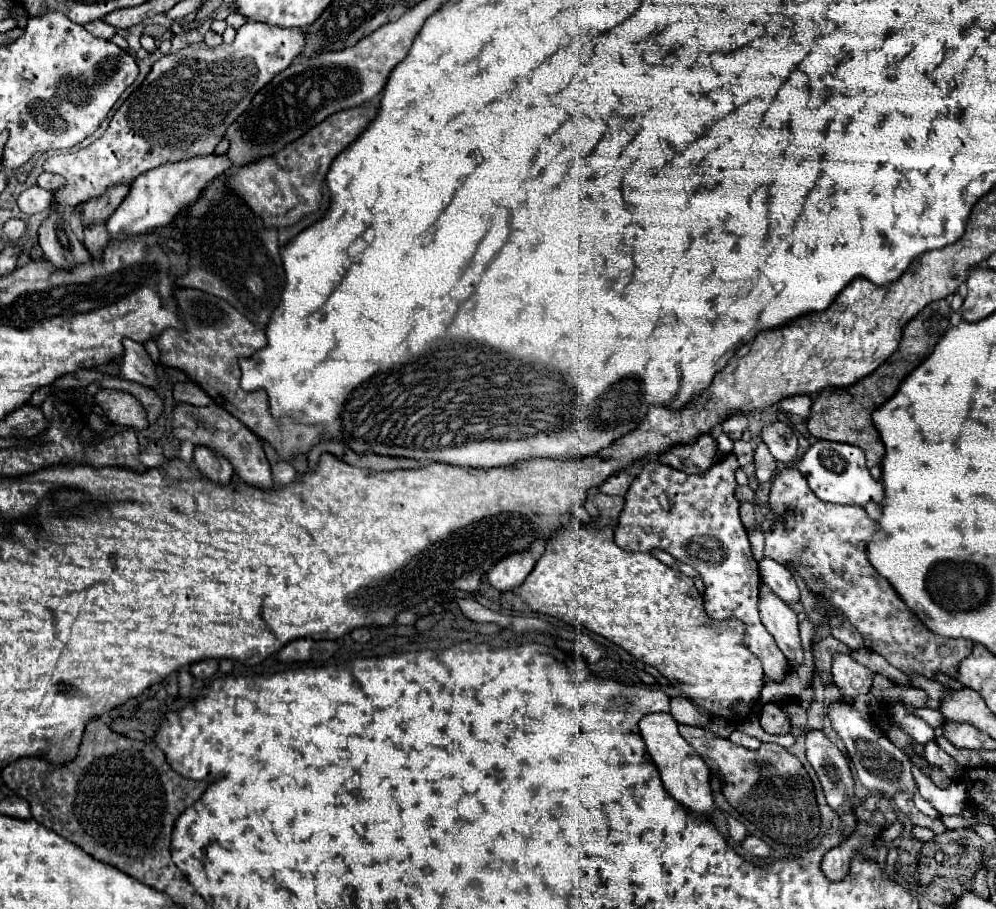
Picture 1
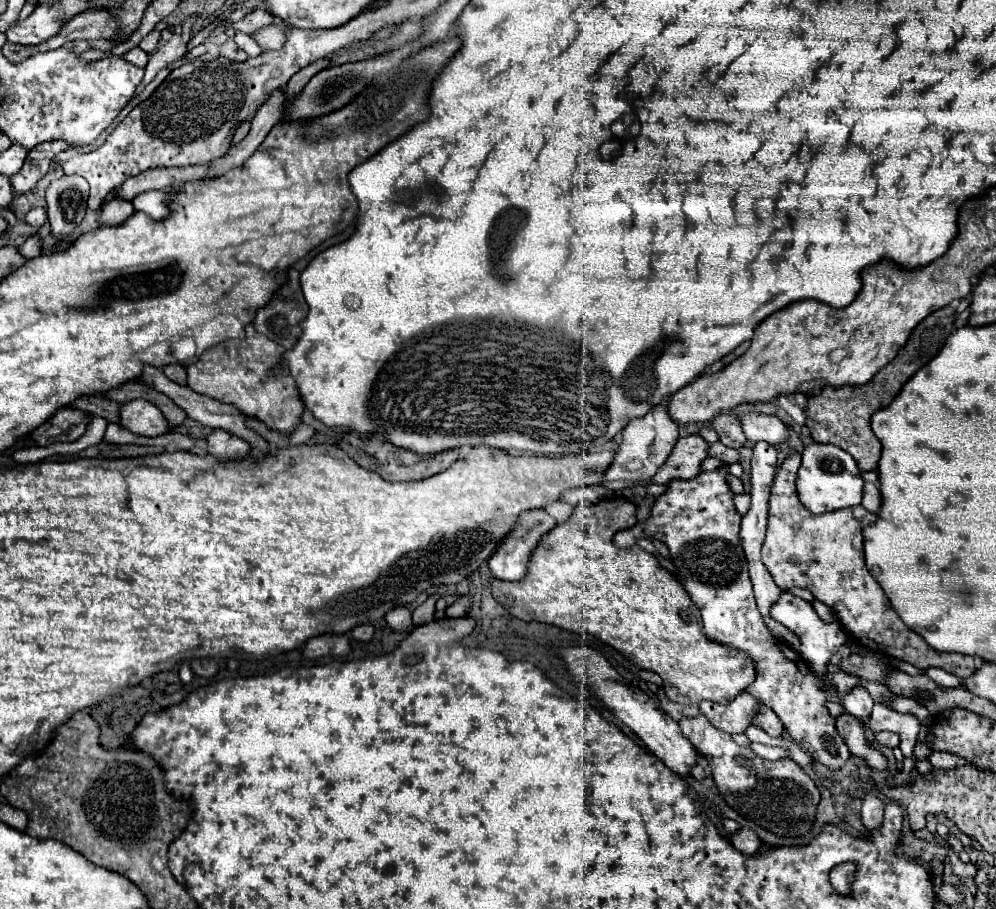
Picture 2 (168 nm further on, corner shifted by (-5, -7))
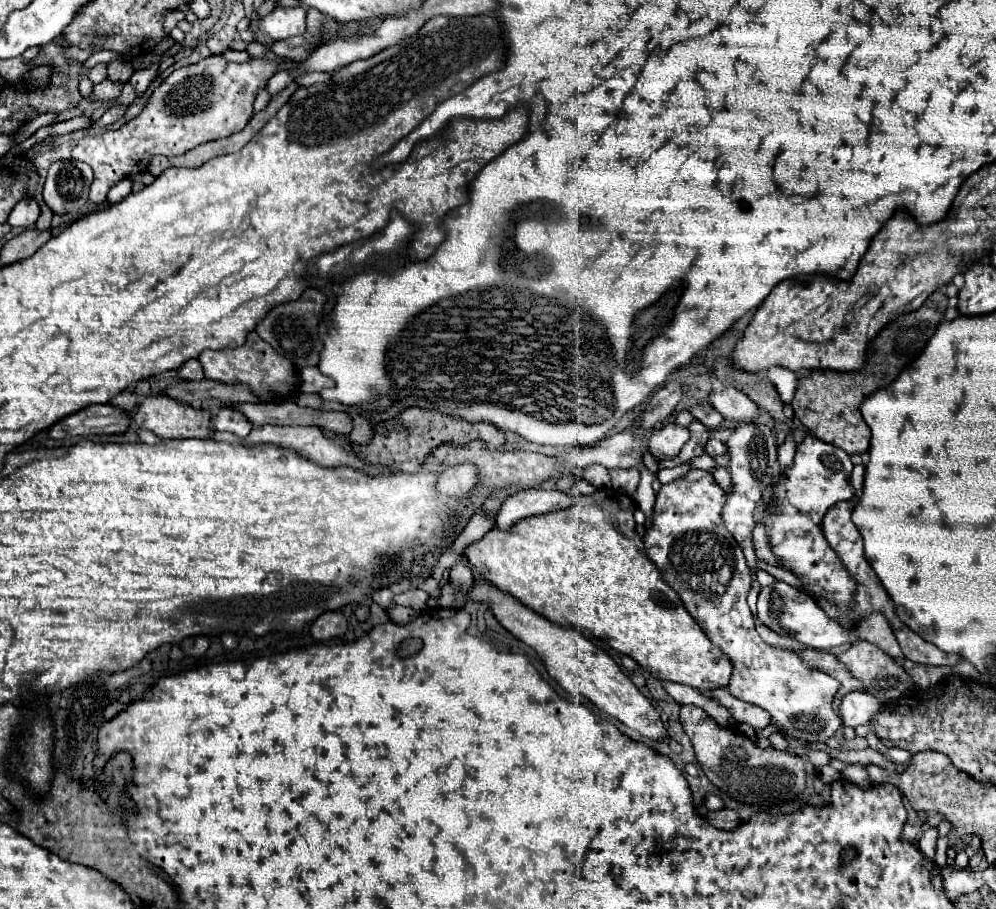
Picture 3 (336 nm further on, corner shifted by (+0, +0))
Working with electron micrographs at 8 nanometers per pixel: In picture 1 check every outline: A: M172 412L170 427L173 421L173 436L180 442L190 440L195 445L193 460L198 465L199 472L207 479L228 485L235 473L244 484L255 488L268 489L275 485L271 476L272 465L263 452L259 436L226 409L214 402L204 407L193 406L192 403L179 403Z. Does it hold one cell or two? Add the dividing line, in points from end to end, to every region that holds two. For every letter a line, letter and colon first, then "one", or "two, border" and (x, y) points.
A: two, border (195, 446), (198, 444), (207, 445), (214, 452), (223, 456), (232, 465), (234, 472)

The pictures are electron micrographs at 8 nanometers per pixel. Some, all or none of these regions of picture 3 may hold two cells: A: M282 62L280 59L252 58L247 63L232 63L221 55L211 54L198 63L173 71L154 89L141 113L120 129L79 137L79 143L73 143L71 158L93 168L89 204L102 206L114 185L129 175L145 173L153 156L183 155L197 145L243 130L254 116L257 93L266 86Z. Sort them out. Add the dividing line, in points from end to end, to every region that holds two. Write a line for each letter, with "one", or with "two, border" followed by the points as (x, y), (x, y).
A: one

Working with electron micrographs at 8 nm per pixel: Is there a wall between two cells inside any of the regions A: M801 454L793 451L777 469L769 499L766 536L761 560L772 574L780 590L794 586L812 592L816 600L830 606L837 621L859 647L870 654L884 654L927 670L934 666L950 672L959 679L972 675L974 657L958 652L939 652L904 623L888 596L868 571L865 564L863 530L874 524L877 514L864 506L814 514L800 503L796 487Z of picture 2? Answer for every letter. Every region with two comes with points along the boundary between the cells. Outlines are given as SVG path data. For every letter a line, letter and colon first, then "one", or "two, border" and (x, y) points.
A: one

